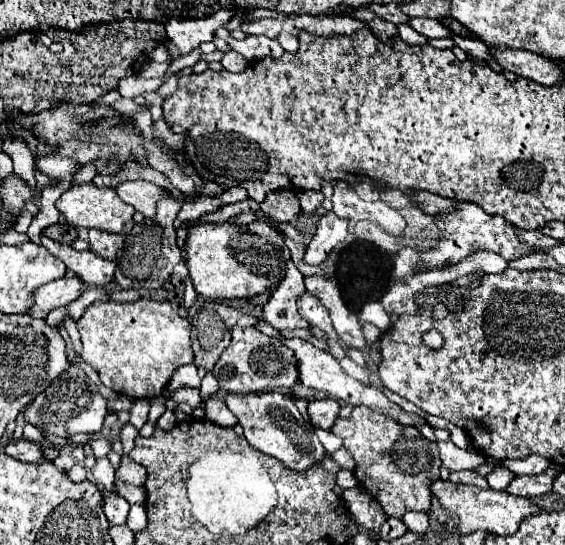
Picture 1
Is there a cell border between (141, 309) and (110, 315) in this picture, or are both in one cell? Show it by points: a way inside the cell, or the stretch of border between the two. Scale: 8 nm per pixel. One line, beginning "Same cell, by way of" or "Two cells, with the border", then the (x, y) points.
Same cell, by way of (126, 313)

